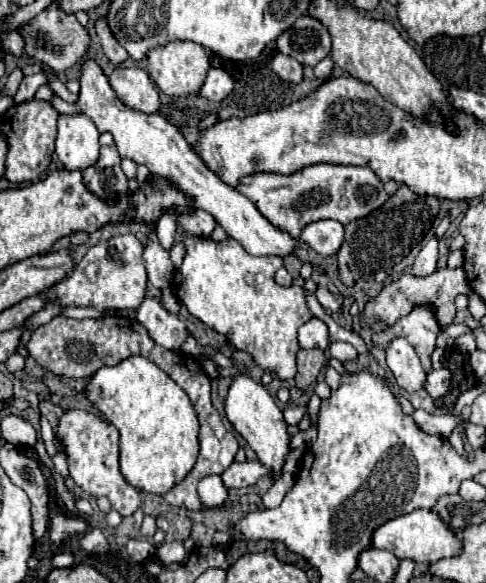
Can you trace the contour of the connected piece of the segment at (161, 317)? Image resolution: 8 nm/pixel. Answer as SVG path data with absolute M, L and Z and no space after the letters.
M144 298L138 312L138 322L150 332L152 340L156 340L156 344L168 348L168 350L180 350L180 344L186 340L186 324L166 312L160 302L156 298Z

